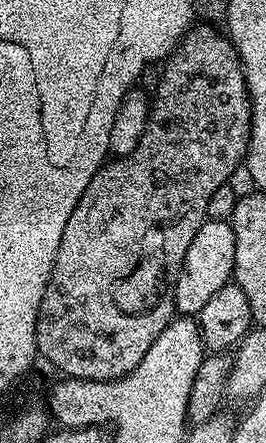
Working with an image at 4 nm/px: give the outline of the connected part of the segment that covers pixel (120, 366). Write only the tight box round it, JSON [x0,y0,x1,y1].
[36,44,219,381]

